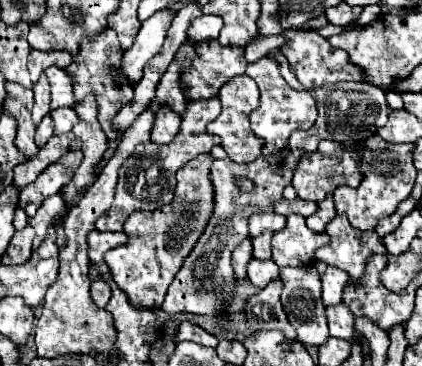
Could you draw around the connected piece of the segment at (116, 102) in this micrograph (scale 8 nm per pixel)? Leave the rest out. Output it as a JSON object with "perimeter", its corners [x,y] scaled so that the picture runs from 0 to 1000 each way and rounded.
{"perimeter":[[[249,79],[225,107],[206,107],[192,117],[192,134],[182,150],[173,150],[173,172],[159,183],[168,205],[178,205],[178,265],[182,281],[192,281],[211,254],[225,260],[230,292],[235,292],[235,331],[244,358],[254,363],[258,385],[277,385],[287,363],[268,352],[268,320],[282,309],[287,292],[296,292],[315,270],[315,238],[306,232],[301,210],[287,199],[287,128],[277,112],[277,96],[268,79]]]}

